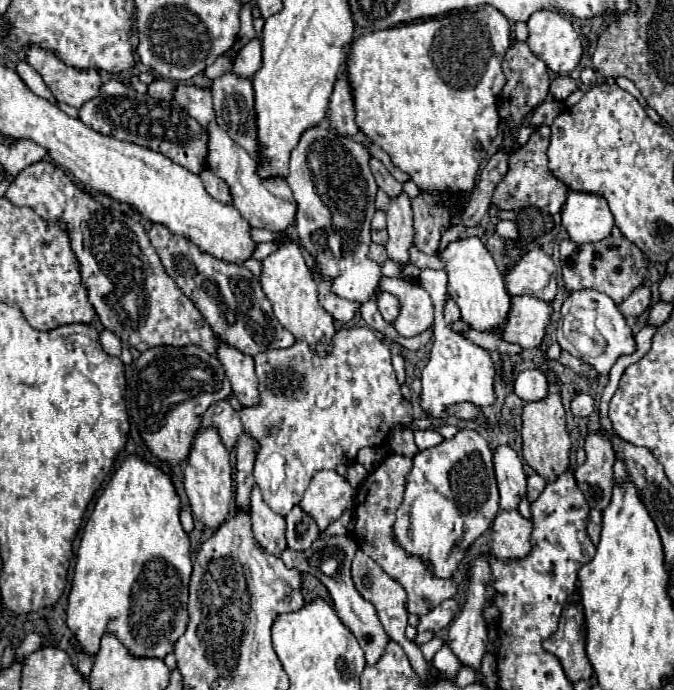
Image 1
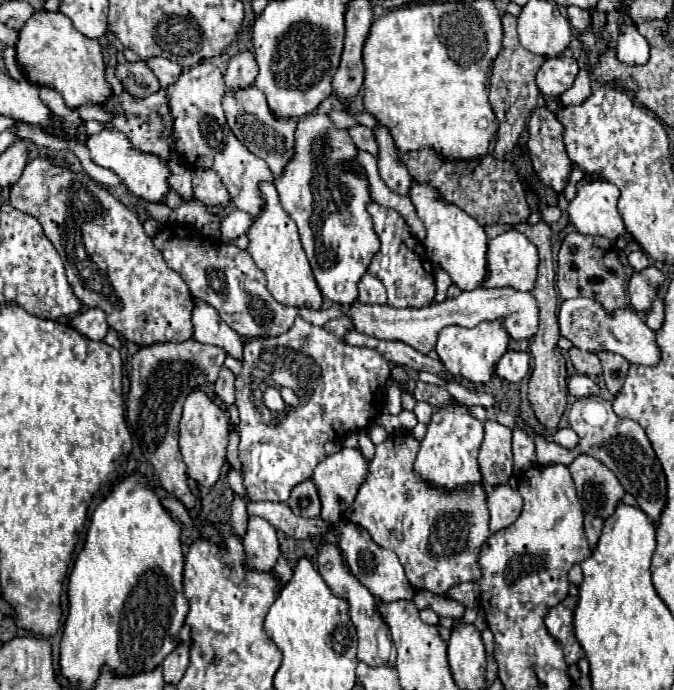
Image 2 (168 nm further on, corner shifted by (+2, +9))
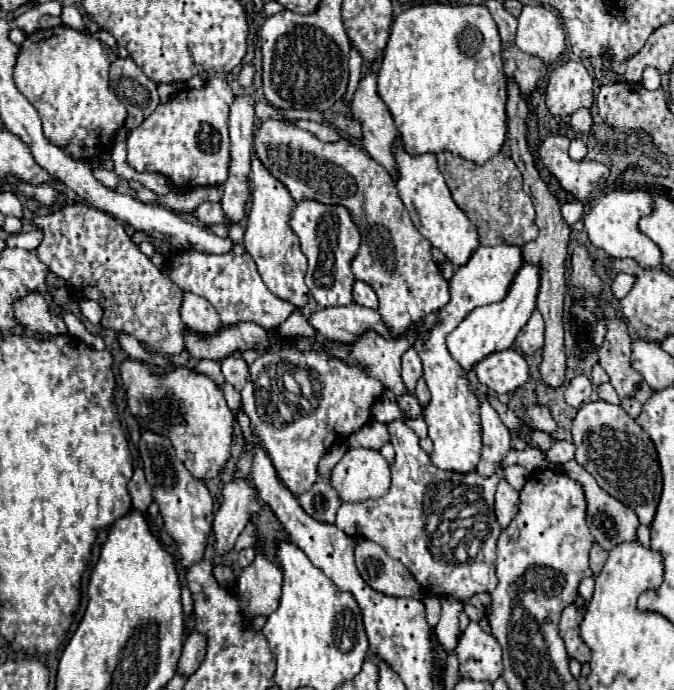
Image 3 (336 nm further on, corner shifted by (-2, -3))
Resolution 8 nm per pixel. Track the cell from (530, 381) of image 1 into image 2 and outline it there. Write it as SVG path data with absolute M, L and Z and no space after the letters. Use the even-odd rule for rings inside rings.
M521 351L505 353L499 363L495 365L495 373L511 383L519 383L529 375L529 355Z

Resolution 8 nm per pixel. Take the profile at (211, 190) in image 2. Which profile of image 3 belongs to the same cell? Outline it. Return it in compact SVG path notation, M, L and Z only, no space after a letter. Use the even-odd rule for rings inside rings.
M201 203L201 205L195 209L195 217L199 219L199 223L201 223L203 227L219 225L219 223L225 221L223 211L221 211L221 203Z

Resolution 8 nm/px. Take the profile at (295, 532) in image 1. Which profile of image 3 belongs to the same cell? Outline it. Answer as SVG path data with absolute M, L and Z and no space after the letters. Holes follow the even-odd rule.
M319 475L315 485L307 493L299 495L299 503L313 519L323 523L335 523L335 513L341 505L341 499L337 497L337 491L329 485L329 477Z

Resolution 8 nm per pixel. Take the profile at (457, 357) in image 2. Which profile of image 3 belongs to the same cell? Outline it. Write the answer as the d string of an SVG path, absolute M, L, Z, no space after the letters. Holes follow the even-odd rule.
M523 261L521 269L515 273L509 293L503 301L483 305L473 309L449 335L447 335L447 349L455 361L459 361L465 369L473 369L475 363L485 359L495 351L509 349L521 331L521 327L529 321L531 313L537 307L537 293L539 293L539 265Z

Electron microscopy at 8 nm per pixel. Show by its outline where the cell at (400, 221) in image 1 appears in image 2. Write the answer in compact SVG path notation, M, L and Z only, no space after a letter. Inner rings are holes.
M377 125L377 129L373 131L377 143L379 143L379 155L377 155L377 163L379 163L379 175L381 179L385 181L385 185L403 195L403 197L409 197L409 185L413 185L413 179L411 175L407 173L405 165L397 163L395 161L395 145L393 145L393 139L389 135L389 131L383 127L383 125Z

